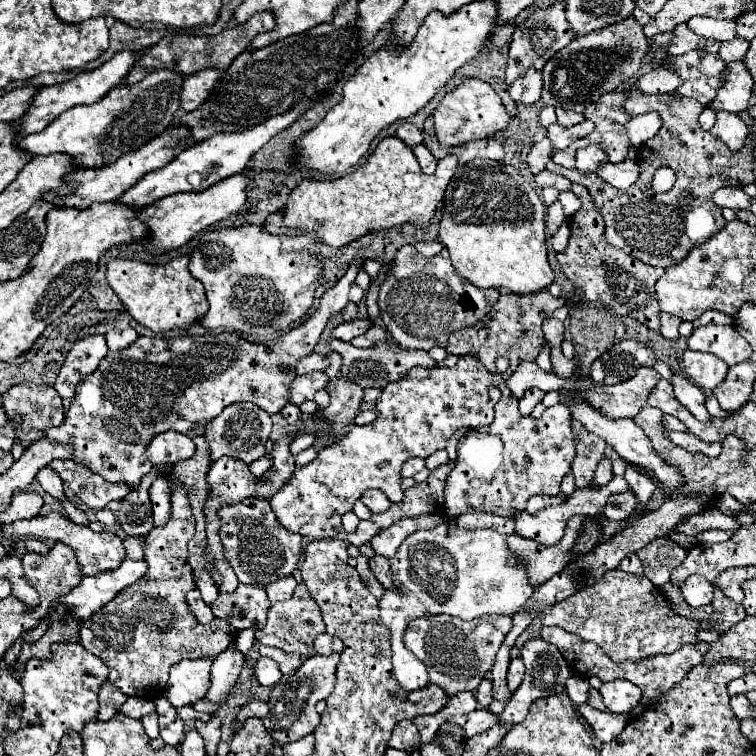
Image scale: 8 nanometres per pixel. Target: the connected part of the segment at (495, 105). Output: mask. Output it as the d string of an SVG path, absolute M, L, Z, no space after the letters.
M465 80L453 92L447 92L441 104L433 112L435 120L435 136L439 138L441 146L461 146L479 138L493 136L495 132L507 128L509 114L505 112L499 94L483 80Z

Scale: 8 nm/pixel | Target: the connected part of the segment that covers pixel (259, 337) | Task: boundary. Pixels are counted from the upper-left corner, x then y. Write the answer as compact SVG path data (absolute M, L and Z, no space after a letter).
M239 226L205 232L199 246L195 246L191 254L189 272L193 274L193 278L203 282L209 300L209 312L199 320L203 328L227 328L247 340L265 342L267 338L271 338L279 330L287 330L293 322L307 314L323 274L323 262L319 256L319 242L307 234L273 236L261 226Z

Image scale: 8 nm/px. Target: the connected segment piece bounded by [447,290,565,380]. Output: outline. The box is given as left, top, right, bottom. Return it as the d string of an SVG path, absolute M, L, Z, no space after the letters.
M547 290L537 292L533 296L515 296L515 294L503 292L501 298L497 300L497 304L491 308L491 312L477 326L453 332L449 336L447 354L455 354L455 356L471 354L471 356L479 358L479 362L485 364L485 368L489 372L495 372L495 360L499 356L505 356L505 358L509 358L511 366L501 376L507 380L515 372L515 368L517 368L515 364L519 364L523 360L535 360L539 356L541 348L545 346L541 322L545 318L549 318L563 304L565 304L565 298L553 298Z

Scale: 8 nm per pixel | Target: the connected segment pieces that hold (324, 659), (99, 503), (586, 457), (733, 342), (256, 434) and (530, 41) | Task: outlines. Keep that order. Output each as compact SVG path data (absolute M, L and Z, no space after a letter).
M331 652L331 656L313 654L301 664L301 668L297 672L283 676L281 682L277 686L273 686L273 692L269 698L271 710L263 722L267 726L267 732L273 736L273 740L277 744L287 744L287 742L299 740L317 728L319 714L315 710L315 704L317 704L317 700L323 700L333 692L335 668L339 664L339 656L341 654L337 654L337 652Z
M53 460L49 466L93 510L101 510L111 500L121 500L127 492L131 492L127 484L109 484L73 460Z
M571 420L571 430L575 436L575 446L577 446L577 456L573 460L573 474L575 474L575 484L577 488L585 488L593 484L593 474L603 458L605 450L605 440L593 436L579 424L577 420Z
M699 326L687 338L689 348L695 352L709 352L733 366L751 356L751 346L739 336L733 326Z
M251 402L231 404L231 408L225 408L205 430L205 436L211 446L211 462L223 456L231 456L243 460L245 464L251 464L265 454L265 442L269 440L269 434L271 434L271 416L267 416L267 412L263 412L259 406Z
M555 4L551 8L533 12L529 18L525 18L513 32L511 48L509 48L509 62L507 62L507 84L513 84L513 80L523 78L529 68L535 68L537 72L543 70L543 64L547 64L549 58L553 58L561 48L565 48L573 40L571 26L565 18L565 4Z

